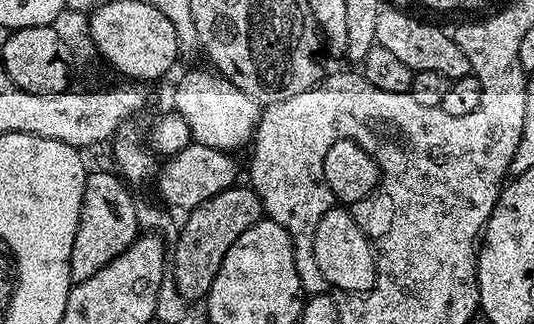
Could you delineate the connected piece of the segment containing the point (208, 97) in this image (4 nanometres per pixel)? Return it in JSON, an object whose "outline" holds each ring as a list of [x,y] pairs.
{"outline":[[[195,69],[192,73],[185,74],[175,85],[173,109],[174,112],[185,115],[185,123],[189,123],[194,144],[236,151],[246,141],[248,144],[254,138],[255,128],[259,126],[261,106],[226,77],[211,73]]]}

